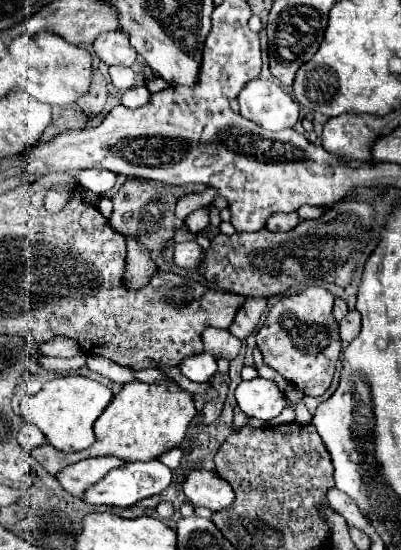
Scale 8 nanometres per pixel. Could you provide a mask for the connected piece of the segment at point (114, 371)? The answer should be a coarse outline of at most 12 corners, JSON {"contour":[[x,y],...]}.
{"contour":[[87,358],[87,368],[117,384],[133,382],[133,372],[107,358]]}

